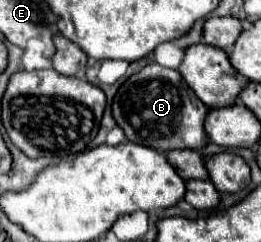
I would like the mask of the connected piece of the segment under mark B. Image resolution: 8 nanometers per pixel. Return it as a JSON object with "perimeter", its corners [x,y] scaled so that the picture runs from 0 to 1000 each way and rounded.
{"perimeter":[[[602,260],[556,269],[525,310],[510,302],[456,360],[433,401],[425,459],[494,583],[563,599],[617,632],[709,607],[762,616],[793,566],[778,533],[793,442],[762,417],[762,401],[670,285],[640,285]]]}

